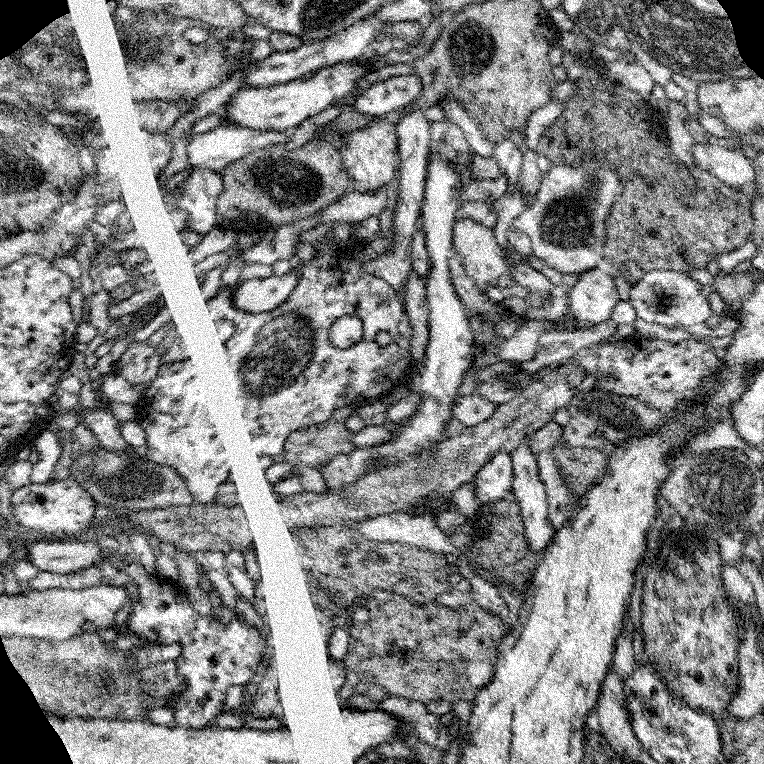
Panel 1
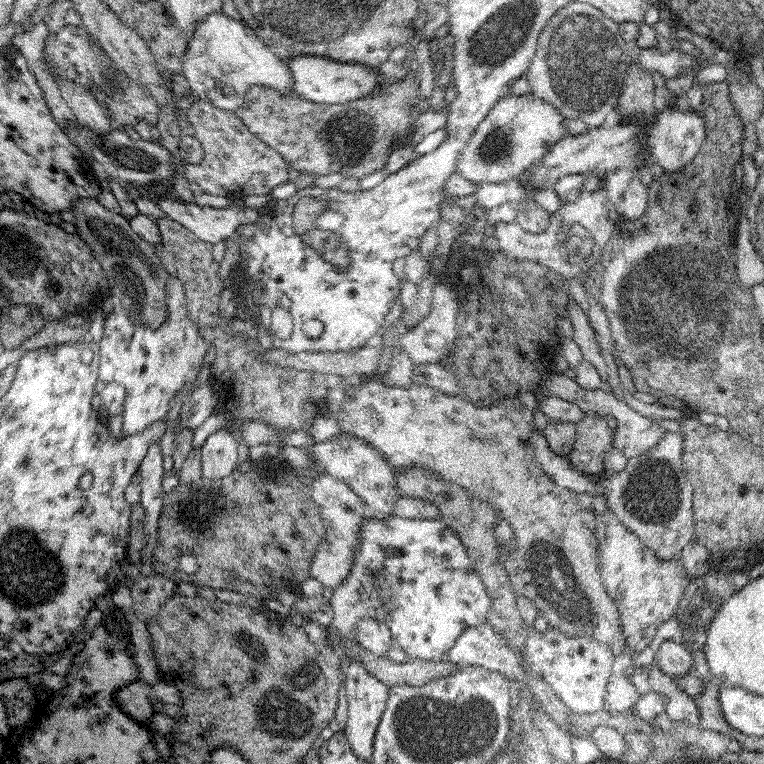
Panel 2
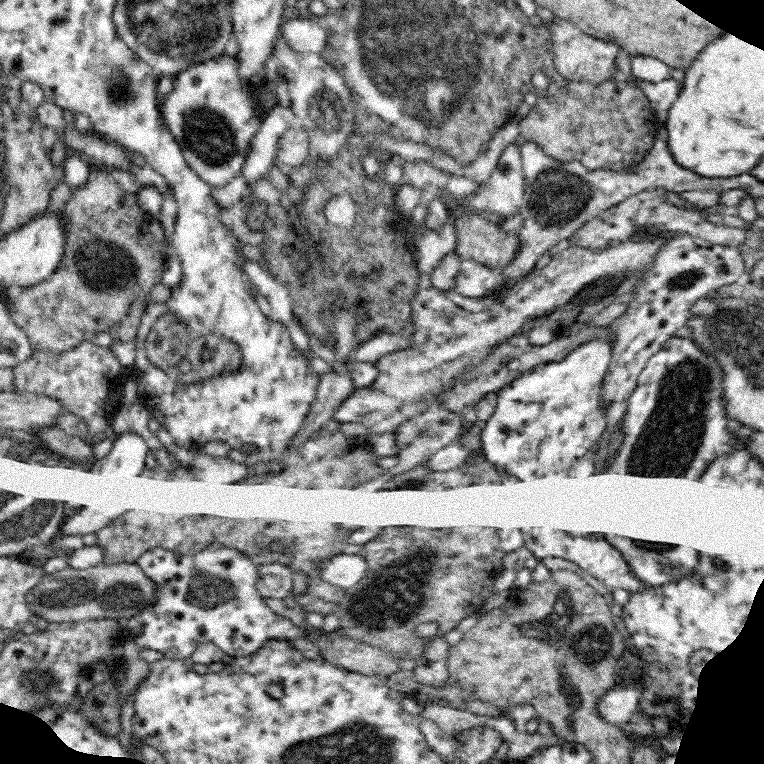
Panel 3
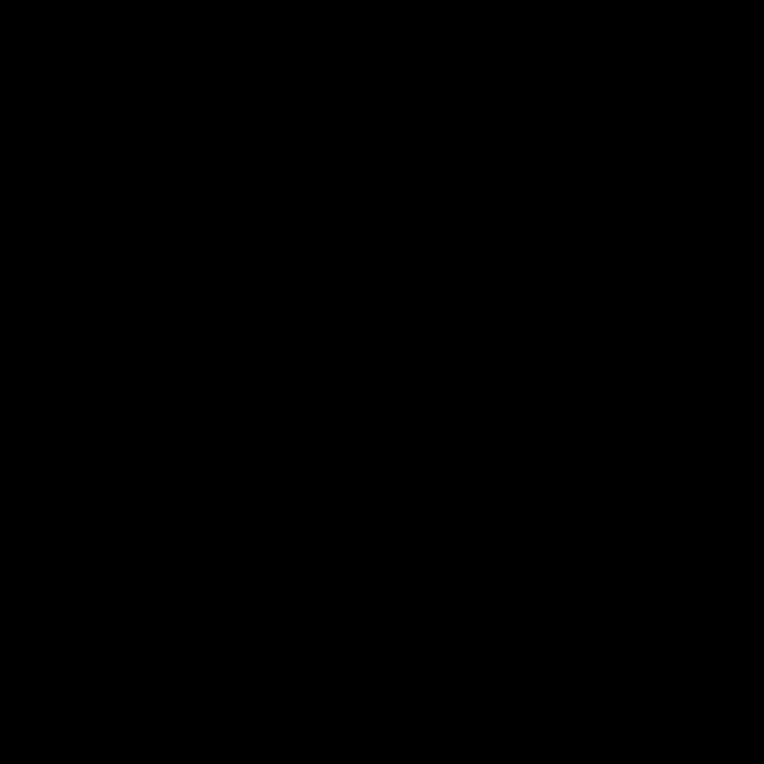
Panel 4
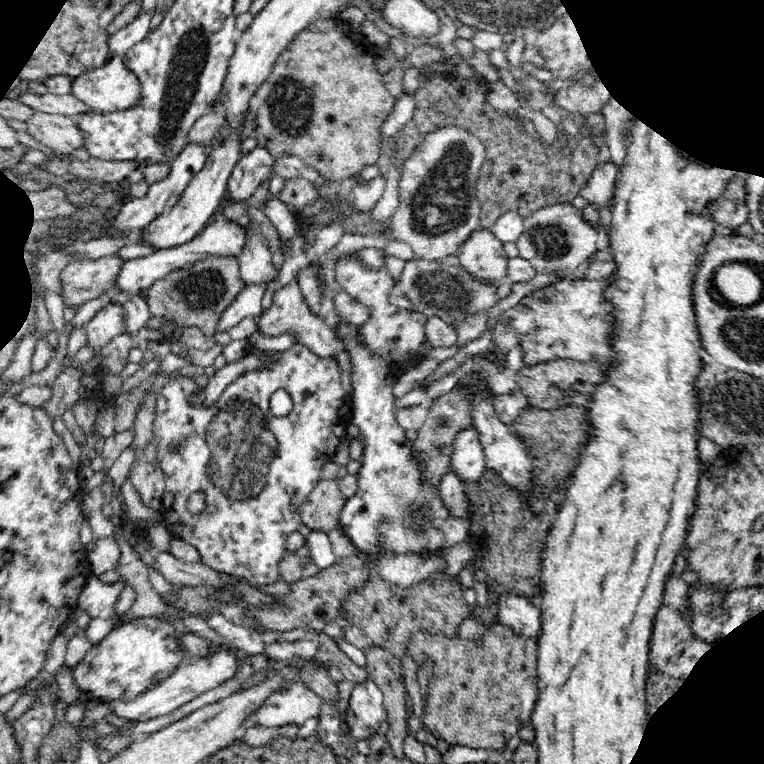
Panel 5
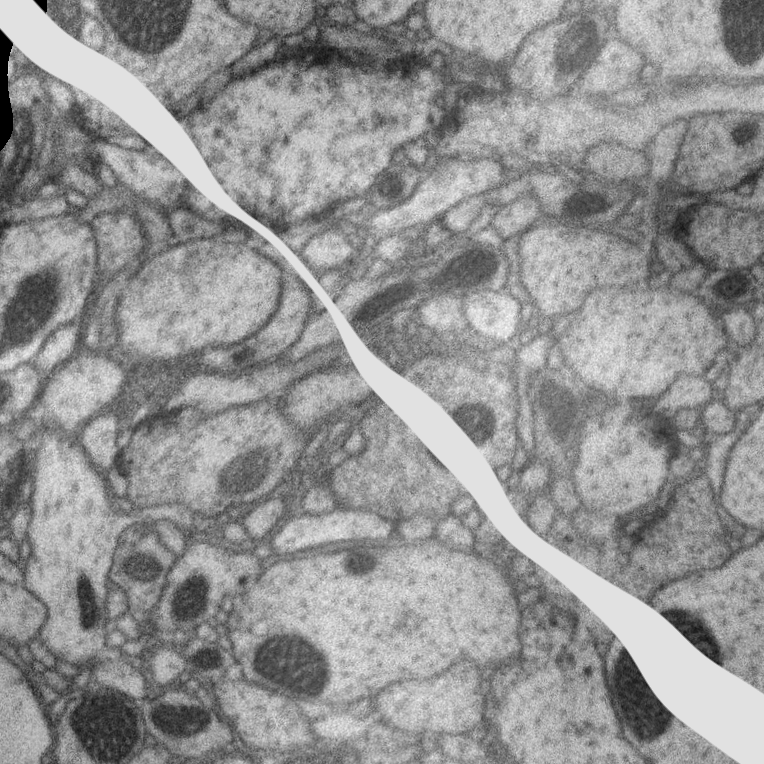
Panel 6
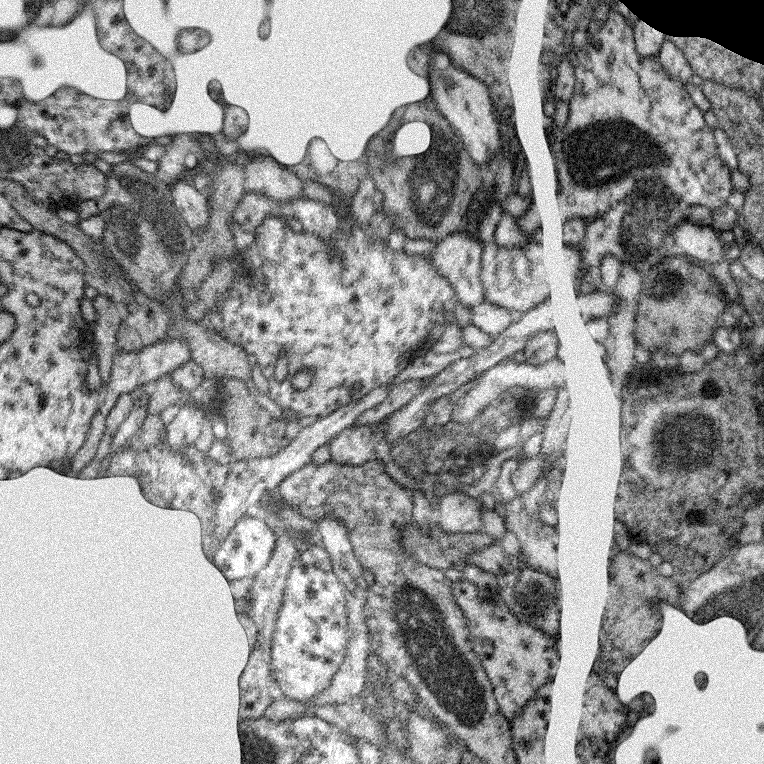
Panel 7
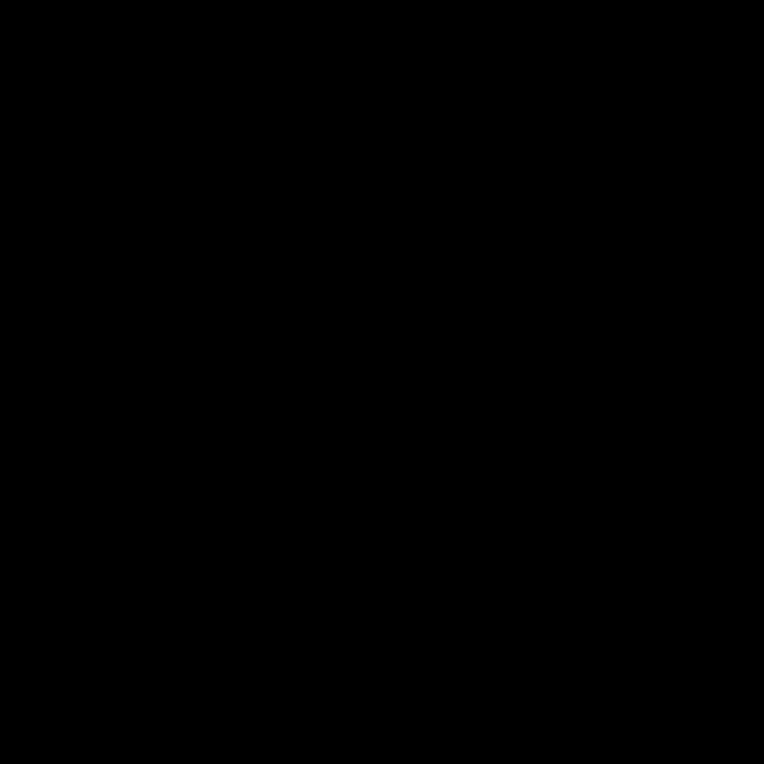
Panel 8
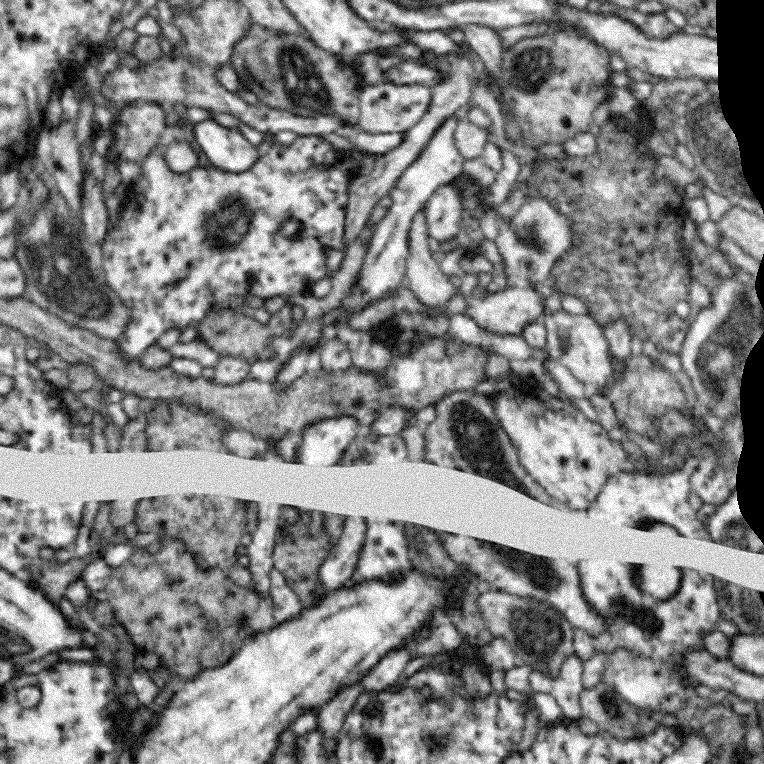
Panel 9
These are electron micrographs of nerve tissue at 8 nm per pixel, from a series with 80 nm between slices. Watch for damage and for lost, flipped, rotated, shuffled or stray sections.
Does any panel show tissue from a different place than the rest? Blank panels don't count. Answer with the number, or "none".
6

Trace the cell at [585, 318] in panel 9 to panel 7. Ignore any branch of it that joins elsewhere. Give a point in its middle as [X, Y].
[545, 551]

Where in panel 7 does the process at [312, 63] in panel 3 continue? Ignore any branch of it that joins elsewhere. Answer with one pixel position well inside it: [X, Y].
[494, 382]

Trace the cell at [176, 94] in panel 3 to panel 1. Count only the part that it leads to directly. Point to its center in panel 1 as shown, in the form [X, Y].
[370, 160]

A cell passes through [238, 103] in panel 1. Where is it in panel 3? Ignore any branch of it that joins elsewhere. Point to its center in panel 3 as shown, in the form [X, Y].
[37, 251]

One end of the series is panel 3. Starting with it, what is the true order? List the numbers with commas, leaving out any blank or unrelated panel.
3, 2, 7, 9, 1, 5

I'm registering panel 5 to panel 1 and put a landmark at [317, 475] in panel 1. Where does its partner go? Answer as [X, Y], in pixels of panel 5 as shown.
[340, 534]

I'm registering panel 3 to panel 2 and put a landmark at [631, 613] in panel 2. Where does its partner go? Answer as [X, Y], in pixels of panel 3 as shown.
[660, 220]

